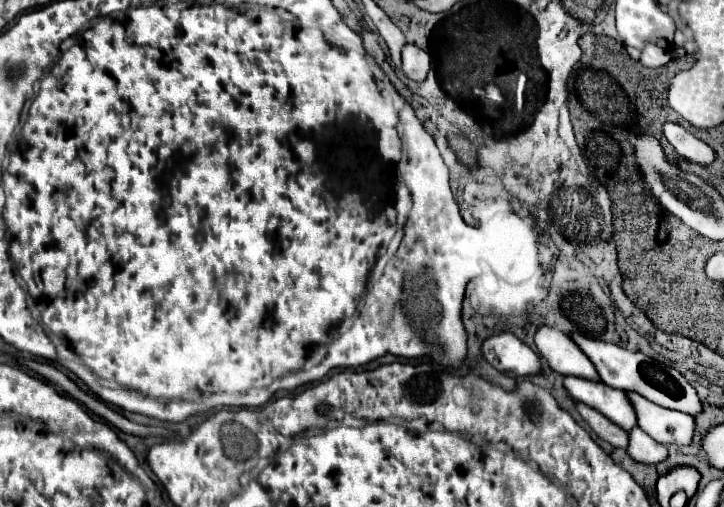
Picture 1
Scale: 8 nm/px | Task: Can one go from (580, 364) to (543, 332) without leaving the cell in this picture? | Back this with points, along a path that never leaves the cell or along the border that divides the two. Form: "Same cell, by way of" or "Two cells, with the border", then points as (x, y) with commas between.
Same cell, by way of (560, 351)

